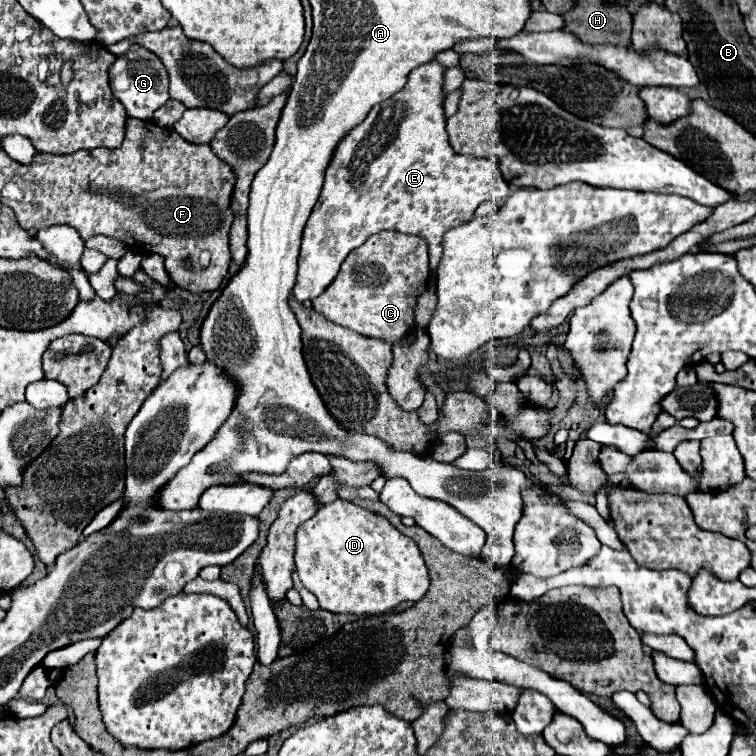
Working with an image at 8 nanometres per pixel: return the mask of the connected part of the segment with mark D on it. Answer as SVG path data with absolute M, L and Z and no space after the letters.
M332 501L322 505L312 519L304 521L296 531L296 573L302 585L316 595L322 609L330 613L376 615L386 613L402 601L420 601L430 585L428 569L418 551L418 545L394 529L386 517L366 511L350 501Z

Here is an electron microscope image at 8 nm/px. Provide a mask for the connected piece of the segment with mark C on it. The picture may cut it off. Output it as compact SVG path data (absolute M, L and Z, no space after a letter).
M382 231L364 245L356 247L342 263L336 281L312 301L314 309L330 321L348 327L360 335L386 343L396 343L414 331L414 305L418 295L428 287L428 243L418 235Z

